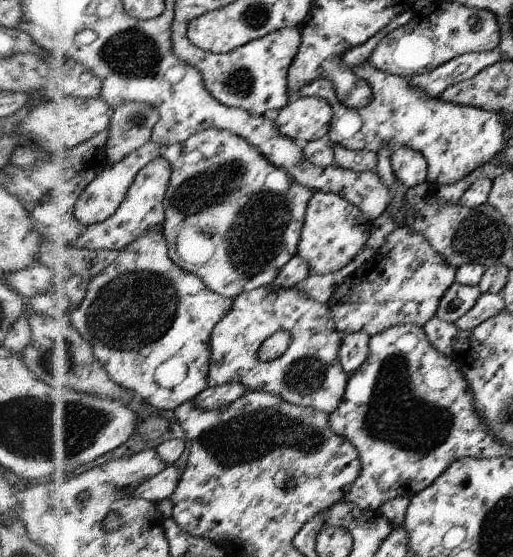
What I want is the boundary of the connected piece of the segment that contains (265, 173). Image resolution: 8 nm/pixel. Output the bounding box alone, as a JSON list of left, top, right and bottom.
[75,128,314,297]

